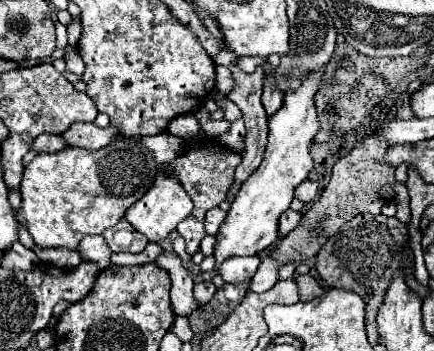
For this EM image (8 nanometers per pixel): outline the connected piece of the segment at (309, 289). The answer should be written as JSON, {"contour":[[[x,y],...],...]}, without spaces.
{"contour":[[[296,275],[296,281],[300,289],[300,301],[310,301],[326,295],[326,291],[318,285],[318,281],[312,275]]]}

